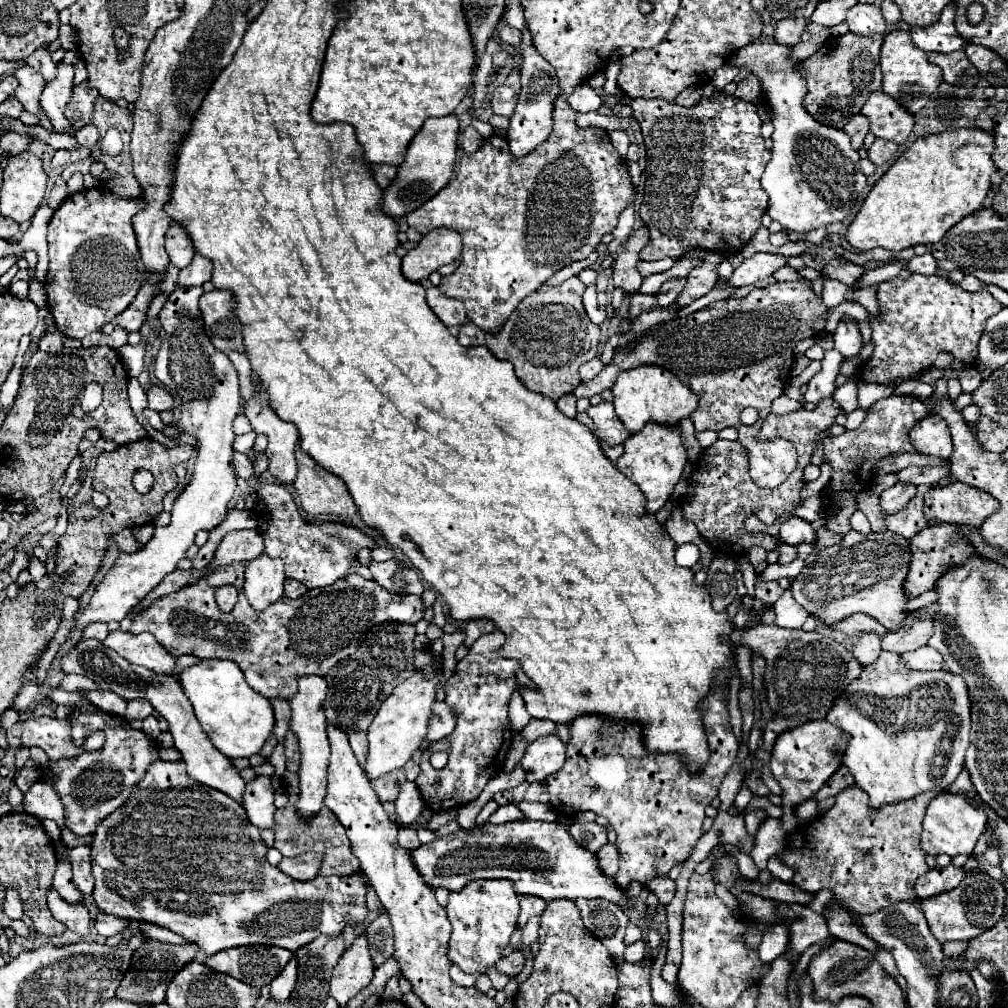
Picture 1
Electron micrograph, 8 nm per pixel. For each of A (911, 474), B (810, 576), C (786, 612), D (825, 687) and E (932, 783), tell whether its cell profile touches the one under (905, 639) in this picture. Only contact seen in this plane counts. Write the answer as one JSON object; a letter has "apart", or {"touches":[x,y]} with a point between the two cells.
{"A":"apart","B":{"touches":[901,625]},"C":"apart","D":"apart","E":{"touches":[891,651]}}

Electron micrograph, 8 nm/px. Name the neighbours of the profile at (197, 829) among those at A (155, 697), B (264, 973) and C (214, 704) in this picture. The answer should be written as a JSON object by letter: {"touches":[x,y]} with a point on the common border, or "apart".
{"A":{"touches":[206,784]},"B":{"touches":[252,944]},"C":"apart"}

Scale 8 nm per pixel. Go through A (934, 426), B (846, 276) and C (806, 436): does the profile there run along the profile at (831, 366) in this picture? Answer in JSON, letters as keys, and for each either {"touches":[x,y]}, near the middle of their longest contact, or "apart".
{"A":"apart","B":"apart","C":{"touches":[823,399]}}

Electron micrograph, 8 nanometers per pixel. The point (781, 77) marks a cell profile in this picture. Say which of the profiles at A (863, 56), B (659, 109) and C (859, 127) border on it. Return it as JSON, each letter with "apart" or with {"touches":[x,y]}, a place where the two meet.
{"A":{"touches":[808,110]},"B":{"touches":[761,183]},"C":{"touches":[850,139]}}

